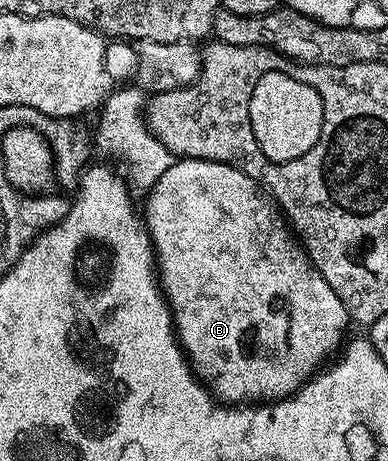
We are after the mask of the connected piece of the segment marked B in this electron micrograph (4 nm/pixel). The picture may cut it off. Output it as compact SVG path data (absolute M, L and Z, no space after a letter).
M180 157L156 175L156 184L151 191L147 192L146 199L148 199L148 215L146 211L148 236L152 239L152 249L156 253L160 286L164 292L164 298L168 301L168 307L172 310L176 337L180 340L180 346L184 348L184 353L188 356L197 379L221 404L267 405L275 403L278 399L287 399L288 396L300 390L341 350L346 339L344 330L350 327L348 310L344 308L342 301L338 301L338 293L334 293L334 289L326 285L326 277L318 273L318 269L308 258L304 244L294 234L272 196L267 194L264 188L259 183L255 183L249 175L242 173L236 167L218 161Z

